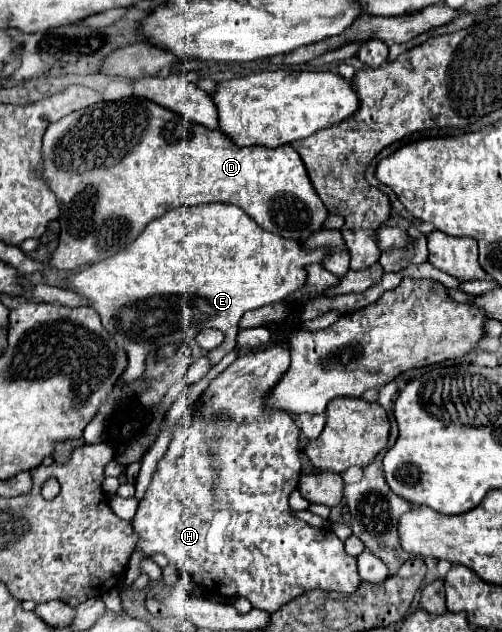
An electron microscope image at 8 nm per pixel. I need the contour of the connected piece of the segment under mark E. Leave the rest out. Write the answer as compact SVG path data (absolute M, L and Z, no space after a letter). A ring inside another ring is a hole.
M200 204L200 206L178 206L168 210L164 216L152 220L144 232L114 256L104 258L68 278L68 286L86 296L92 308L102 318L102 326L114 334L116 344L128 354L128 368L122 378L112 386L109 401L100 406L94 420L86 426L84 438L88 444L104 442L106 420L112 414L116 401L122 394L122 386L138 380L144 370L144 362L150 350L166 344L184 344L204 328L218 328L226 336L226 354L236 346L238 322L244 312L282 302L306 282L306 266L322 264L330 254L330 248L304 248L298 240L282 238L274 232L260 228L246 212L234 204Z

